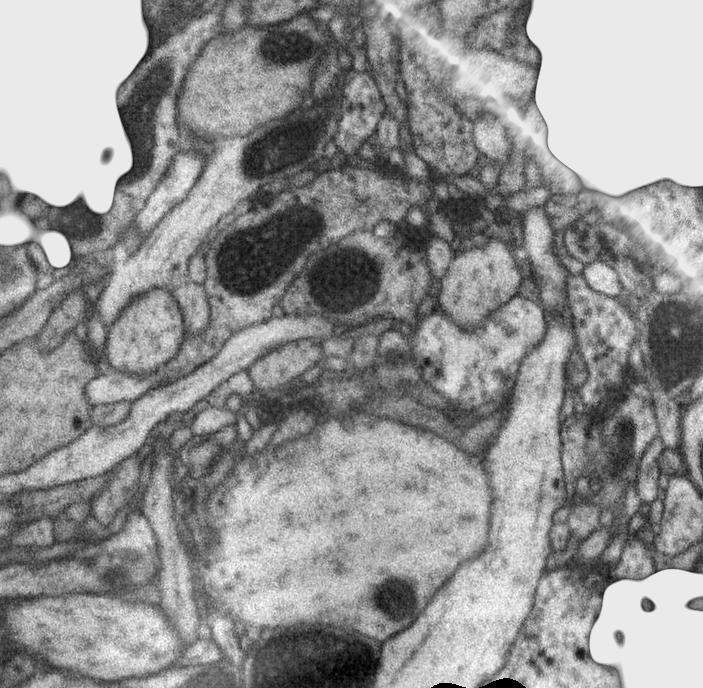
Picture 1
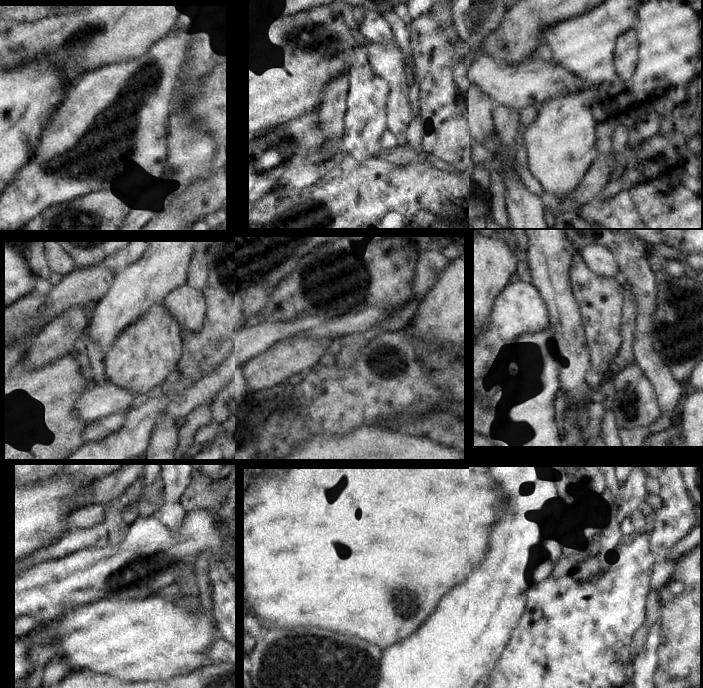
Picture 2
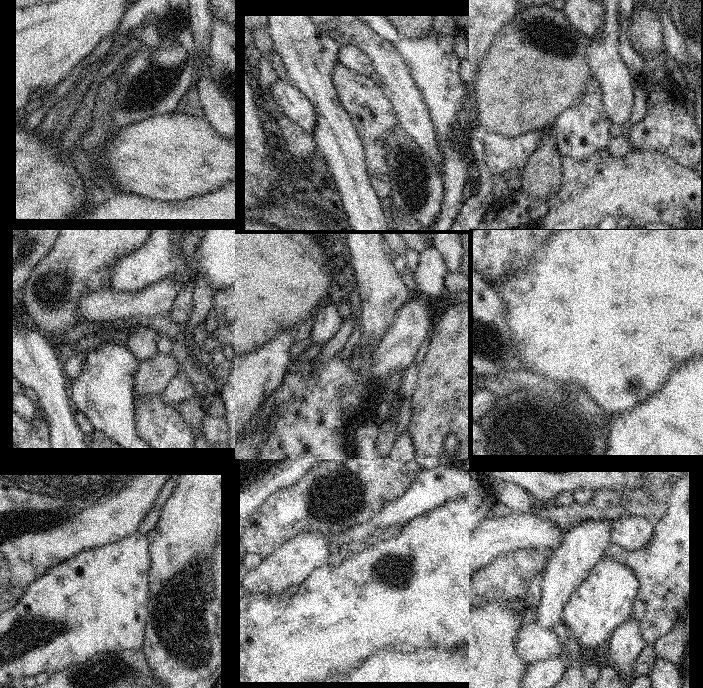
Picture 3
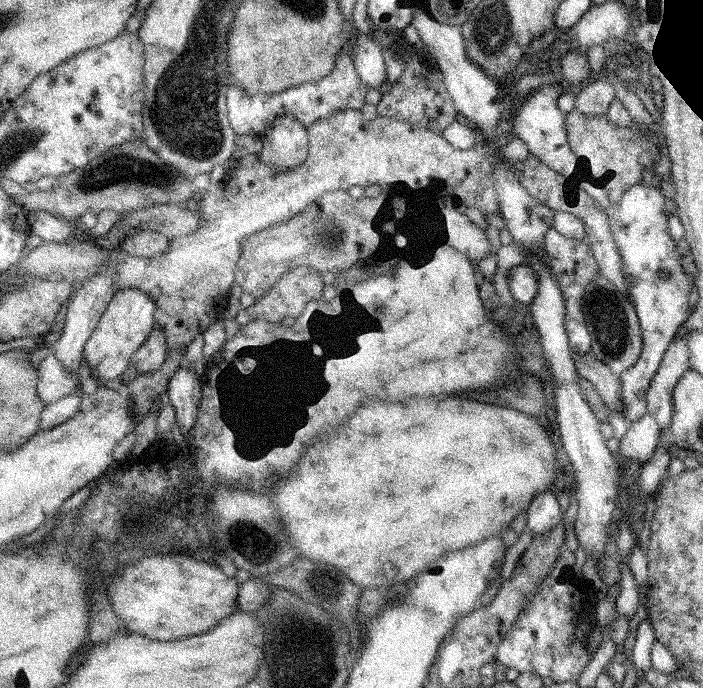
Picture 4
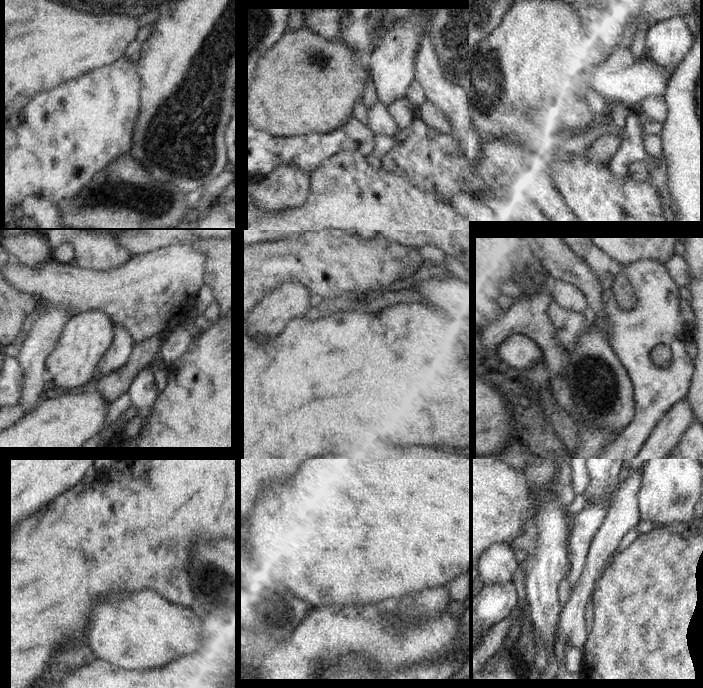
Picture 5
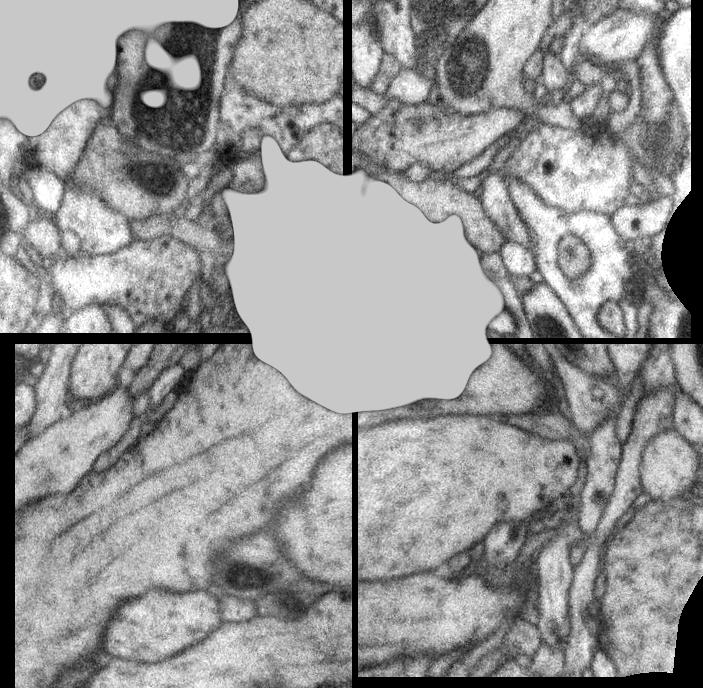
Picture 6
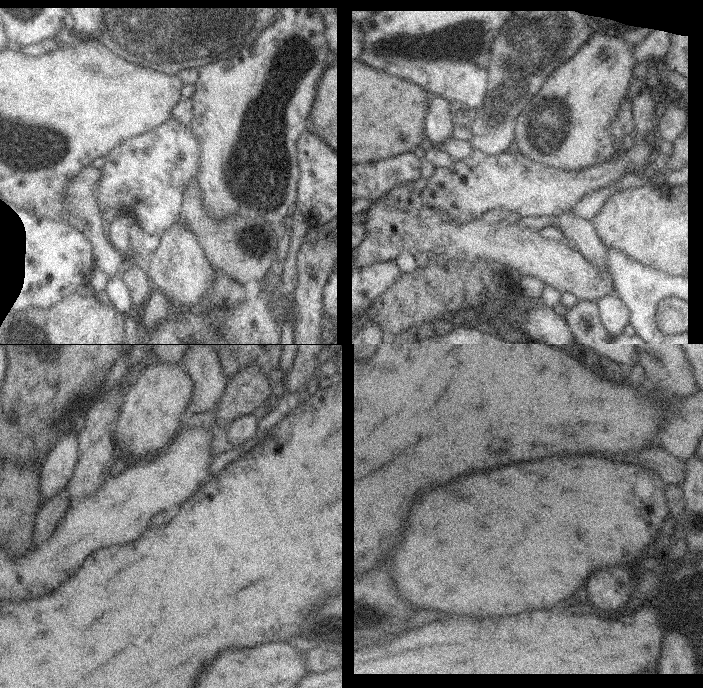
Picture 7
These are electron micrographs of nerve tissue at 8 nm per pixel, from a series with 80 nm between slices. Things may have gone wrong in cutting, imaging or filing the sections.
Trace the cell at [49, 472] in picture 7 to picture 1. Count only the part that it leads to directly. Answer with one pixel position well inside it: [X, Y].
[113, 386]

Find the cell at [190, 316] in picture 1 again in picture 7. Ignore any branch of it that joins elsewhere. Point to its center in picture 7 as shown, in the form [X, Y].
[179, 266]

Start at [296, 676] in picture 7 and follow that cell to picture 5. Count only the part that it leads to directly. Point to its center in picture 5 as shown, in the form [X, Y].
[140, 633]

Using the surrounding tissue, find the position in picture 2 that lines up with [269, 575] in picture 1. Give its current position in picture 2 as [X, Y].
[273, 581]

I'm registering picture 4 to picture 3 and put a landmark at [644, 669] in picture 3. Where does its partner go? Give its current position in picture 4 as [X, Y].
[165, 389]

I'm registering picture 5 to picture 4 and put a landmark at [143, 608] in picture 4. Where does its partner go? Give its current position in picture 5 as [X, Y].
[99, 630]

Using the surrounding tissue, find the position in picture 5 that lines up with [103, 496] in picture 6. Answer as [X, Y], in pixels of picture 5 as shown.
[102, 498]

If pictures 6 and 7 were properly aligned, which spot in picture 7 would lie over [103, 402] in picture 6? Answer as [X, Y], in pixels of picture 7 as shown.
[162, 452]

